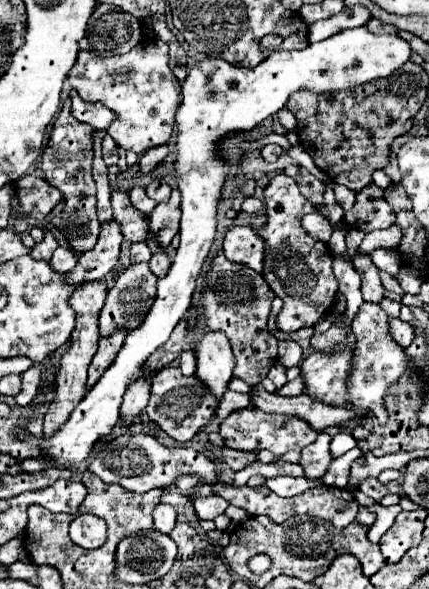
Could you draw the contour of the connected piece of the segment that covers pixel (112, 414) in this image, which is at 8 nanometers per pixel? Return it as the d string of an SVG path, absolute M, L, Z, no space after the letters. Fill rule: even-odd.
M358 27L358 29L340 31L338 35L334 35L330 39L324 39L320 43L308 45L302 51L272 51L270 57L254 69L236 67L232 63L226 63L224 59L212 59L212 57L206 57L204 61L198 61L194 67L190 67L188 77L182 83L182 103L180 103L180 107L176 111L176 117L174 117L174 121L176 121L176 161L174 161L174 169L176 169L178 189L182 193L180 247L176 251L174 263L172 263L168 275L164 279L158 279L158 295L156 295L156 301L154 301L152 309L148 311L144 323L136 331L130 331L126 335L126 343L120 349L112 367L106 369L106 373L100 377L100 381L86 393L86 397L70 413L70 419L66 419L66 423L62 427L58 427L58 431L50 439L40 441L38 447L40 447L42 457L48 457L48 459L52 459L54 463L60 463L60 465L82 463L90 455L94 443L98 443L102 437L112 433L112 429L114 429L114 425L118 423L118 417L120 417L118 409L120 409L120 403L122 403L122 395L124 395L126 387L140 375L140 367L146 361L146 357L168 341L172 329L176 327L176 323L188 311L188 307L192 303L194 289L196 289L196 279L202 271L202 263L204 263L206 255L210 253L210 245L216 237L218 203L222 199L222 187L226 183L226 175L228 175L228 169L230 169L228 163L220 155L218 141L222 141L222 139L226 139L234 133L250 131L250 129L258 127L264 119L278 113L278 109L282 109L286 105L288 97L298 89L308 89L312 93L354 89L354 87L364 85L368 81L388 77L392 71L400 69L408 59L410 59L410 45L398 34L374 34L370 33L368 29L364 29L364 27Z

